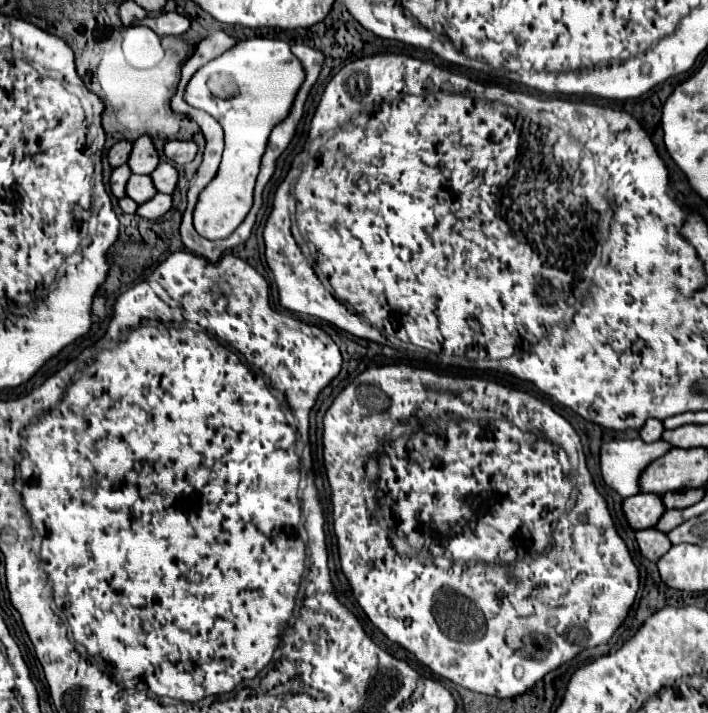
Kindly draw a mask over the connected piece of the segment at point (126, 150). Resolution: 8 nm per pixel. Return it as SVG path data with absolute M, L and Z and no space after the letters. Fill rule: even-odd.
M126 140L116 142L116 144L108 150L108 162L110 162L110 166L116 168L116 166L126 164L126 160L128 160L128 156L130 156L130 150L132 150L132 142L126 142Z

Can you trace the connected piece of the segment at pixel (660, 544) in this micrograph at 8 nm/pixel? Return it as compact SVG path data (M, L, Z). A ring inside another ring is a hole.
M646 528L646 530L638 530L636 532L636 542L640 548L640 554L650 560L656 562L662 554L668 552L670 548L670 540L664 532L658 532L654 528Z

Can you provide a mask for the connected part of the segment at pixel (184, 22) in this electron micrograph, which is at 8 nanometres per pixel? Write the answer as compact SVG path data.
M162 12L158 16L146 16L144 20L140 20L140 24L150 26L158 36L180 36L190 28L188 18L178 12Z

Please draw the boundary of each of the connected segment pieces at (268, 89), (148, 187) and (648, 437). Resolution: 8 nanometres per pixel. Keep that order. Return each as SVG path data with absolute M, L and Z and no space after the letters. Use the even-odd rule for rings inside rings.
M272 38L240 40L238 46L222 52L190 78L184 92L186 104L214 116L224 128L226 140L220 168L214 180L198 194L194 206L194 228L200 236L210 240L228 238L246 218L252 208L254 182L270 130L288 116L302 82L302 64L290 52L290 46Z
M132 174L130 180L126 182L126 196L132 198L136 204L142 204L142 202L150 200L154 194L156 194L156 188L154 188L150 176Z
M648 420L646 424L644 424L644 428L640 430L640 438L644 440L644 442L656 442L656 440L660 440L660 434L664 432L664 426L662 426L662 422L658 422L658 420Z

